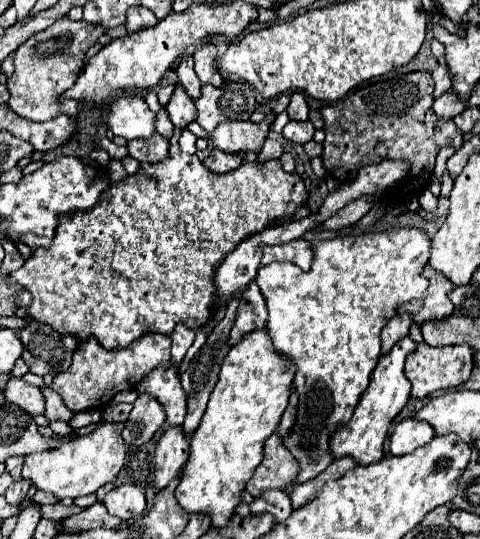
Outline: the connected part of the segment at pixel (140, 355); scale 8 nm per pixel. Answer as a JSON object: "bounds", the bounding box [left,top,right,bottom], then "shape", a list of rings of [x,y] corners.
{"bounds":[50,333,170,413],"shape":[[[162,333],[144,335],[144,337],[136,339],[132,345],[128,345],[124,349],[112,349],[112,351],[100,347],[96,337],[88,337],[74,351],[72,365],[54,377],[50,387],[62,397],[66,407],[74,413],[88,411],[90,407],[100,409],[100,407],[108,405],[118,391],[130,391],[160,363],[170,361],[168,347],[170,347],[170,339],[168,339],[168,335],[162,335]]]}

